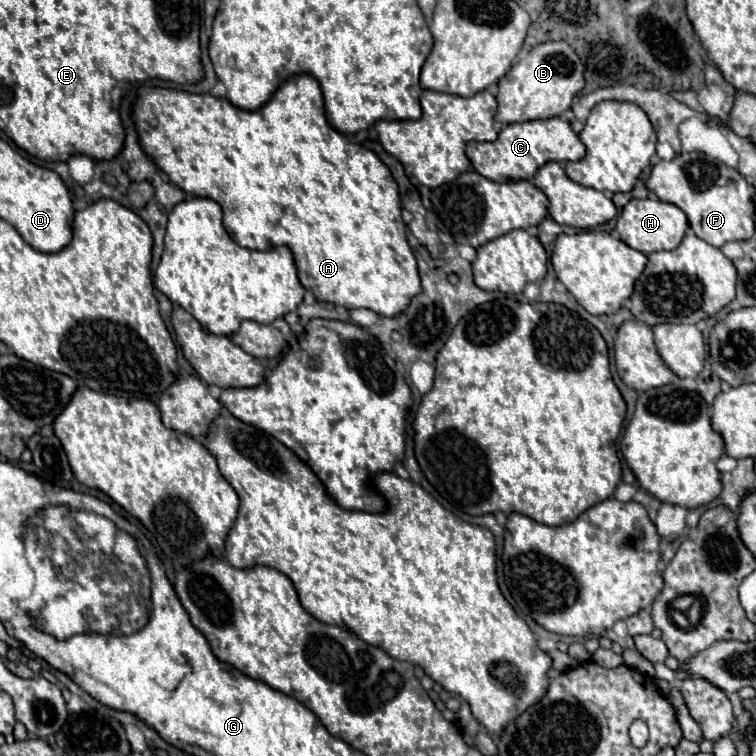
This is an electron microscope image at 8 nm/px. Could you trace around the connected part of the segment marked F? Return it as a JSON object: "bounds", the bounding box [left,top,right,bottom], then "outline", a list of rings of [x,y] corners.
{"bounds":[646,152,754,248],"outline":[[[682,152],[674,160],[656,162],[646,180],[646,188],[662,202],[676,204],[688,216],[694,234],[716,248],[730,240],[748,240],[754,234],[754,187],[738,170],[710,160],[704,154]]]}

